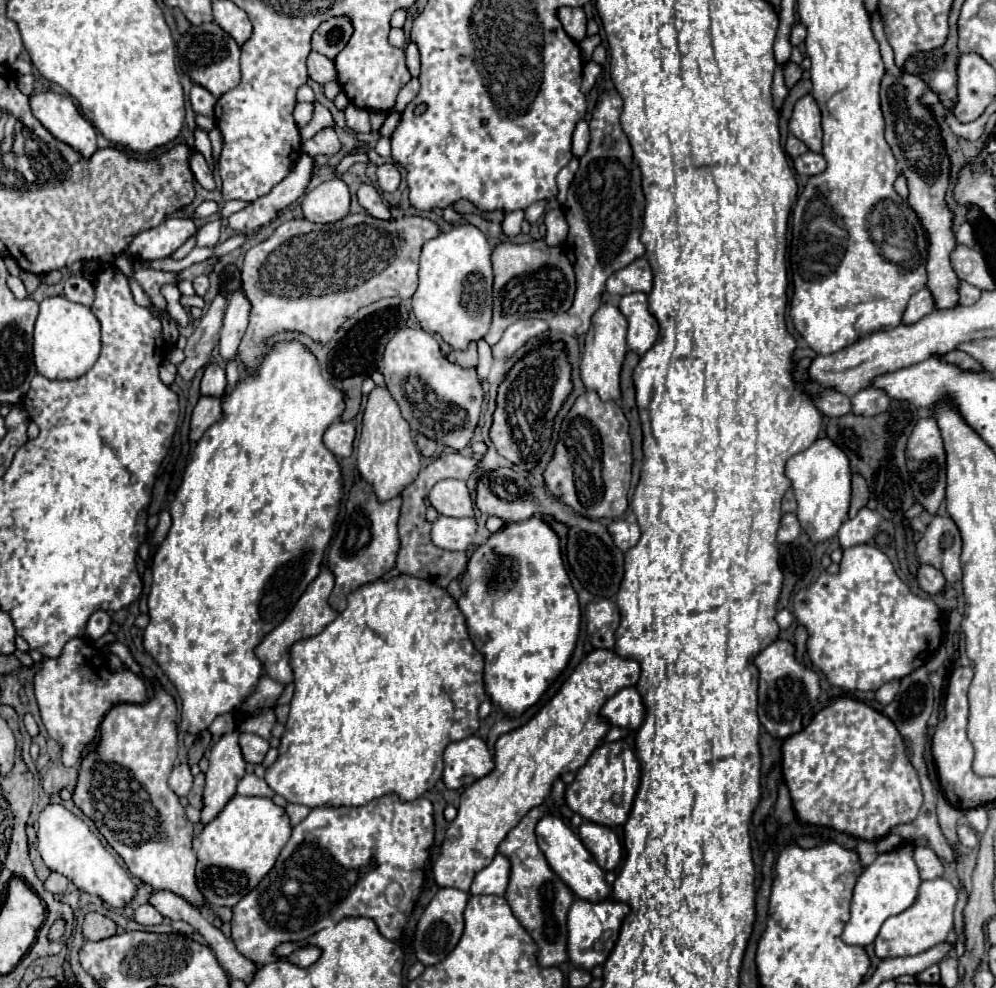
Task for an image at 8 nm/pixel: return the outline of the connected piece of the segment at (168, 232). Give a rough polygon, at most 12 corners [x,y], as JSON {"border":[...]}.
{"border":[[167,221],[137,235],[135,259],[165,259],[197,231],[193,221]]}

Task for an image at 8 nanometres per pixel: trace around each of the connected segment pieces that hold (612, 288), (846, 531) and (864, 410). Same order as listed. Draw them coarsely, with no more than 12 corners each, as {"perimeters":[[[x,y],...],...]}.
{"perimeters":[[[645,257],[607,279],[607,293],[649,293],[653,271]],[[863,507],[839,533],[841,549],[867,543],[879,527],[879,513]],[[871,385],[853,395],[853,413],[873,417],[887,409],[889,395]]]}

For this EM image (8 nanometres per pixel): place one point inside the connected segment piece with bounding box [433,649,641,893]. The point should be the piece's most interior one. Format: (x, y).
(560, 737)

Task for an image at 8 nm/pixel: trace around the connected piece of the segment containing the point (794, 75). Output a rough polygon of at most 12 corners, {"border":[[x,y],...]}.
{"border":[[795,63],[785,67],[785,85],[791,89],[801,79],[801,67]]}

